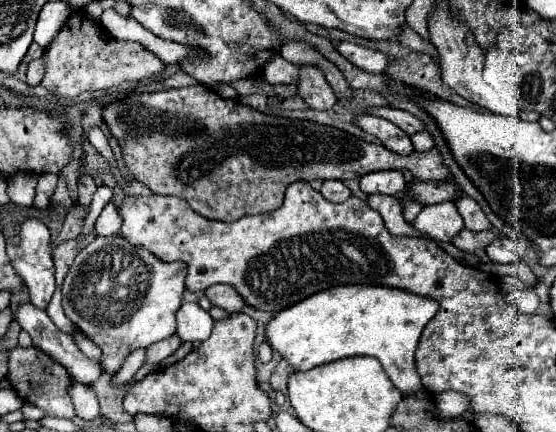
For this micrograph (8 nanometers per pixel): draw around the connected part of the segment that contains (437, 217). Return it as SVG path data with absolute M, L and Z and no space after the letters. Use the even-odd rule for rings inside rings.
M441 202L425 206L413 226L427 232L437 242L449 242L463 228L463 218L459 216L455 202Z

